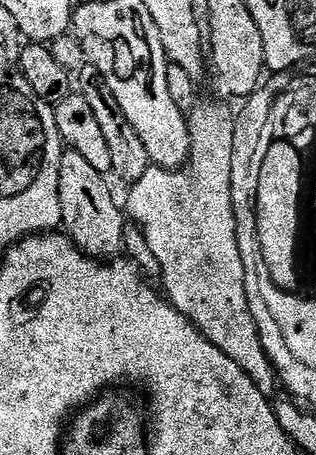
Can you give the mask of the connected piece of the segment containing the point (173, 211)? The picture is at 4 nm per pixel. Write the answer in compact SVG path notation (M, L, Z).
M200 99L199 103L191 109L187 125L189 126L189 134L191 135L191 153L186 164L182 168L157 168L149 167L145 170L145 174L141 174L139 180L134 181L130 185L131 193L127 196L126 211L133 219L139 223L139 228L143 231L143 240L147 243L147 248L151 251L153 259L159 263L159 272L163 275L163 288L166 299L171 301L177 311L185 314L191 320L199 331L203 332L209 338L209 342L213 342L217 346L217 350L221 350L225 354L229 354L229 358L233 358L233 362L237 362L237 366L241 366L241 370L245 370L245 374L249 374L249 378L253 382L253 386L257 386L257 390L261 390L261 394L265 394L269 398L276 395L275 379L277 373L271 365L269 354L265 350L265 346L259 337L259 331L255 325L255 319L251 313L252 301L247 300L247 292L249 296L249 285L245 282L245 266L241 266L241 250L237 246L237 222L233 218L233 198L231 197L231 175L233 174L233 130L235 129L236 113L231 112L231 108L227 104L222 104L219 100Z

